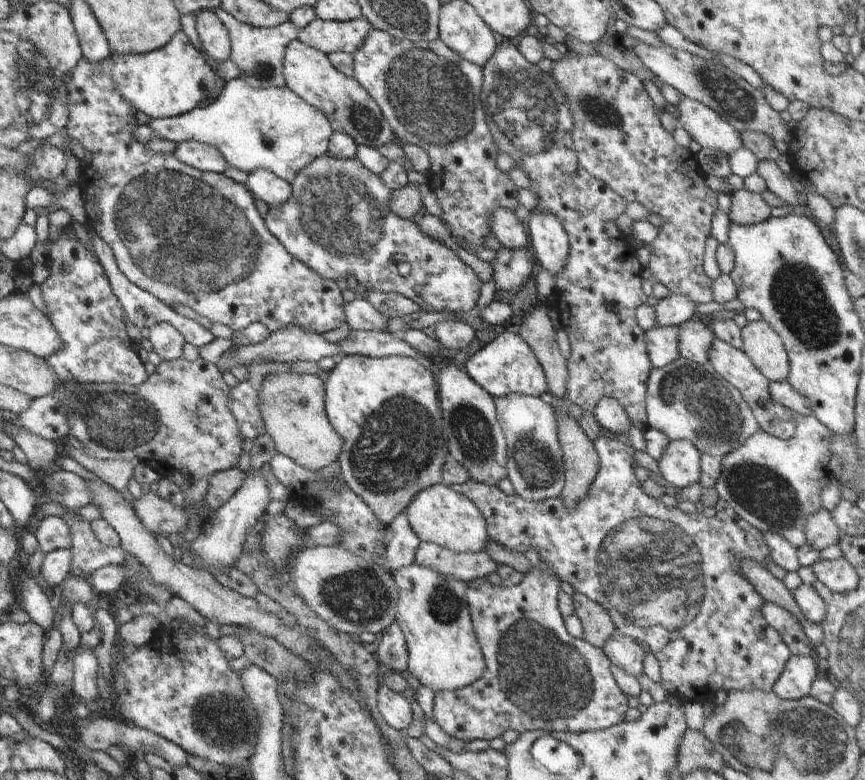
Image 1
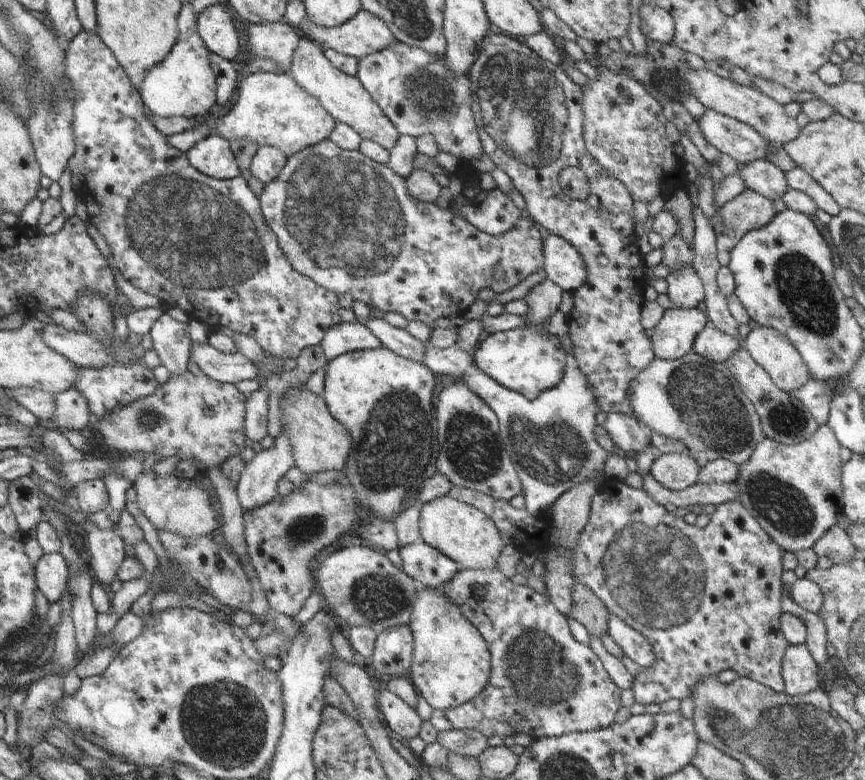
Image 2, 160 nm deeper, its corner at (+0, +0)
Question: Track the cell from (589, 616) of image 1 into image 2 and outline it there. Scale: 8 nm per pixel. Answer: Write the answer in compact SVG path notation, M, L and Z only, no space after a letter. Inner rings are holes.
M582 583L573 586L572 594L573 610L569 618L577 620L586 630L594 636L608 633L608 619L610 611L608 607L594 594L590 587Z

